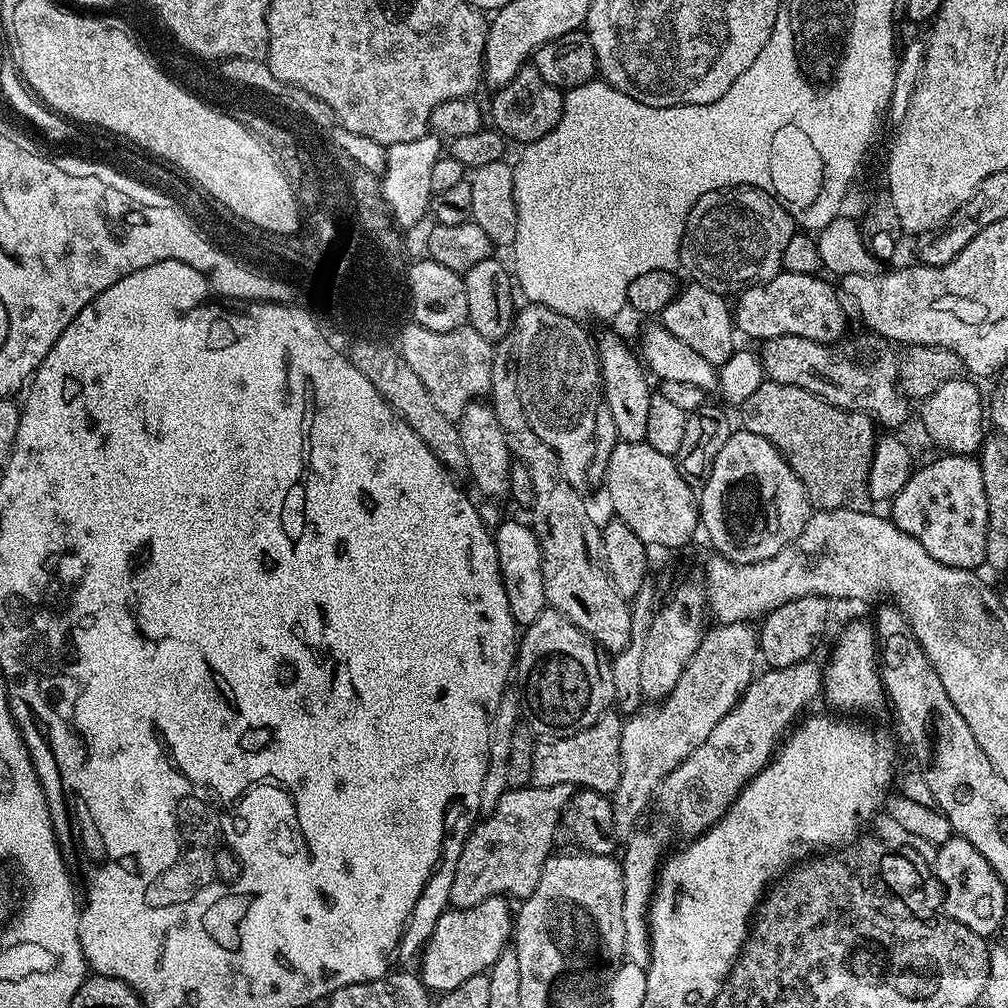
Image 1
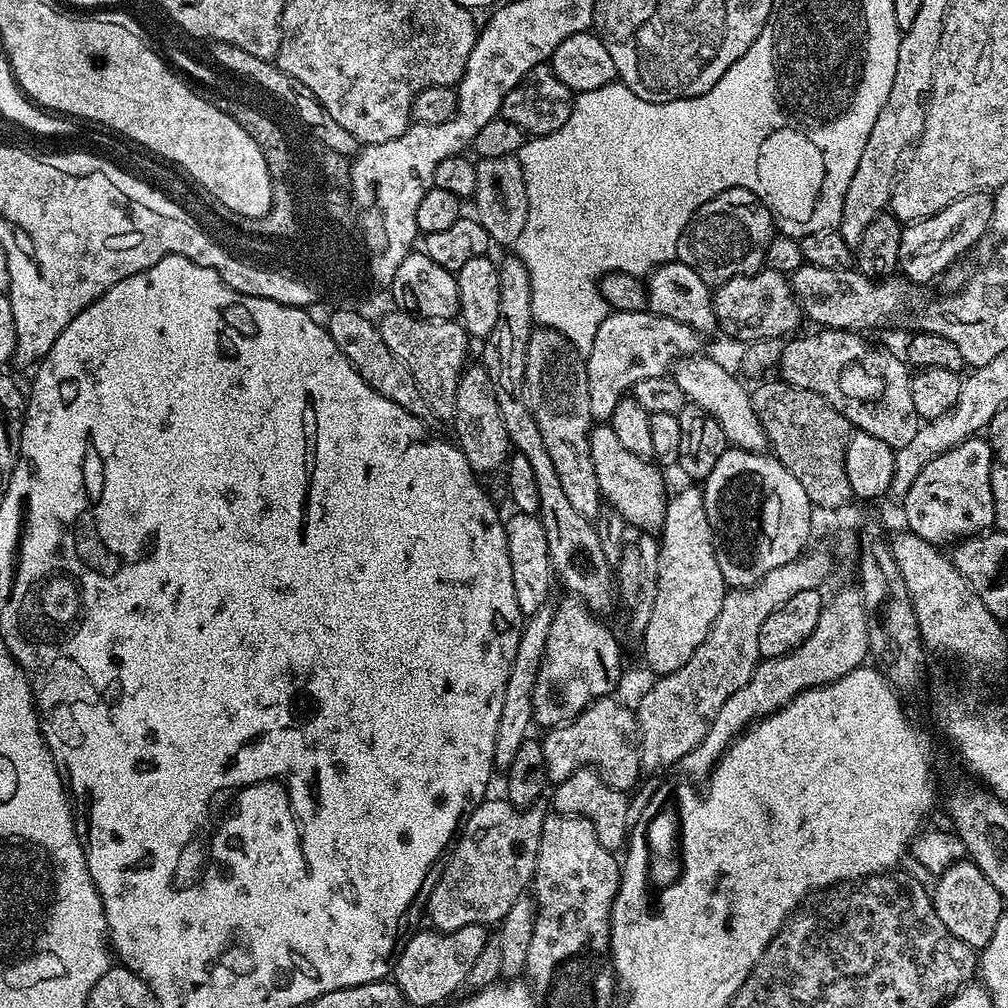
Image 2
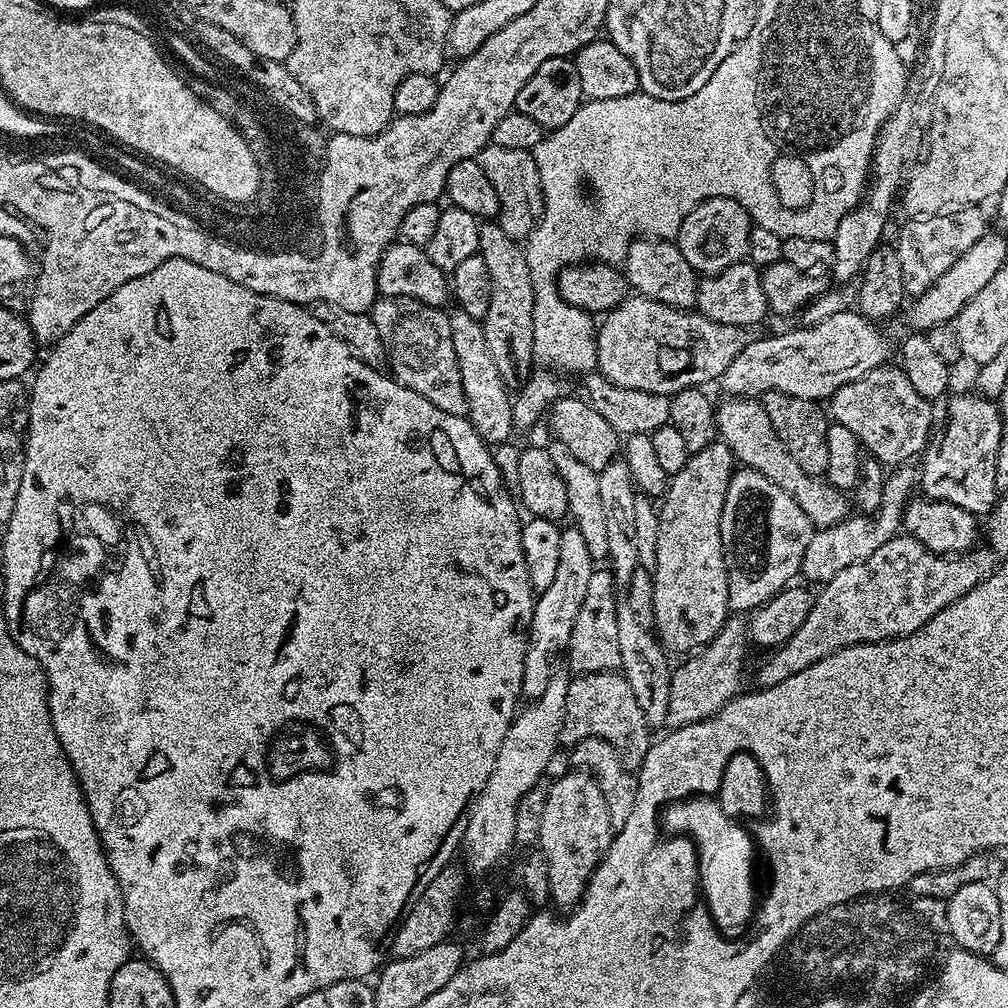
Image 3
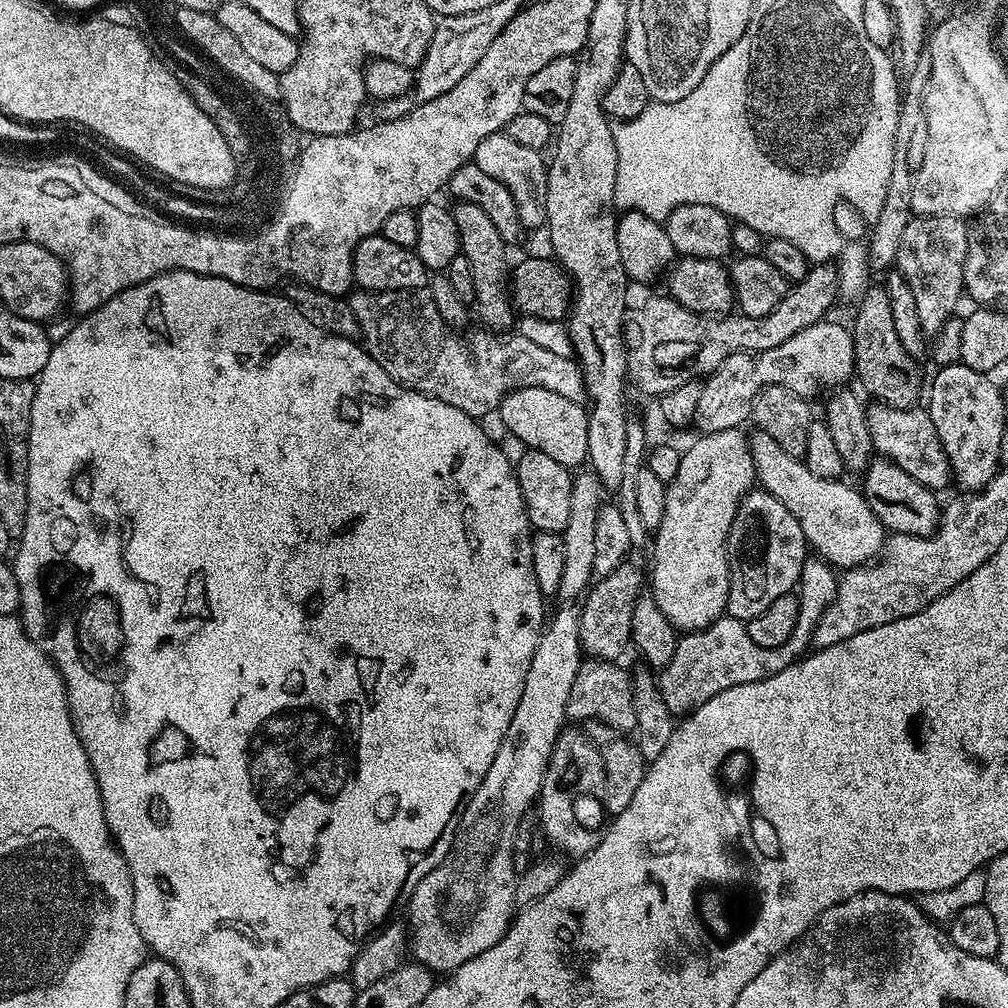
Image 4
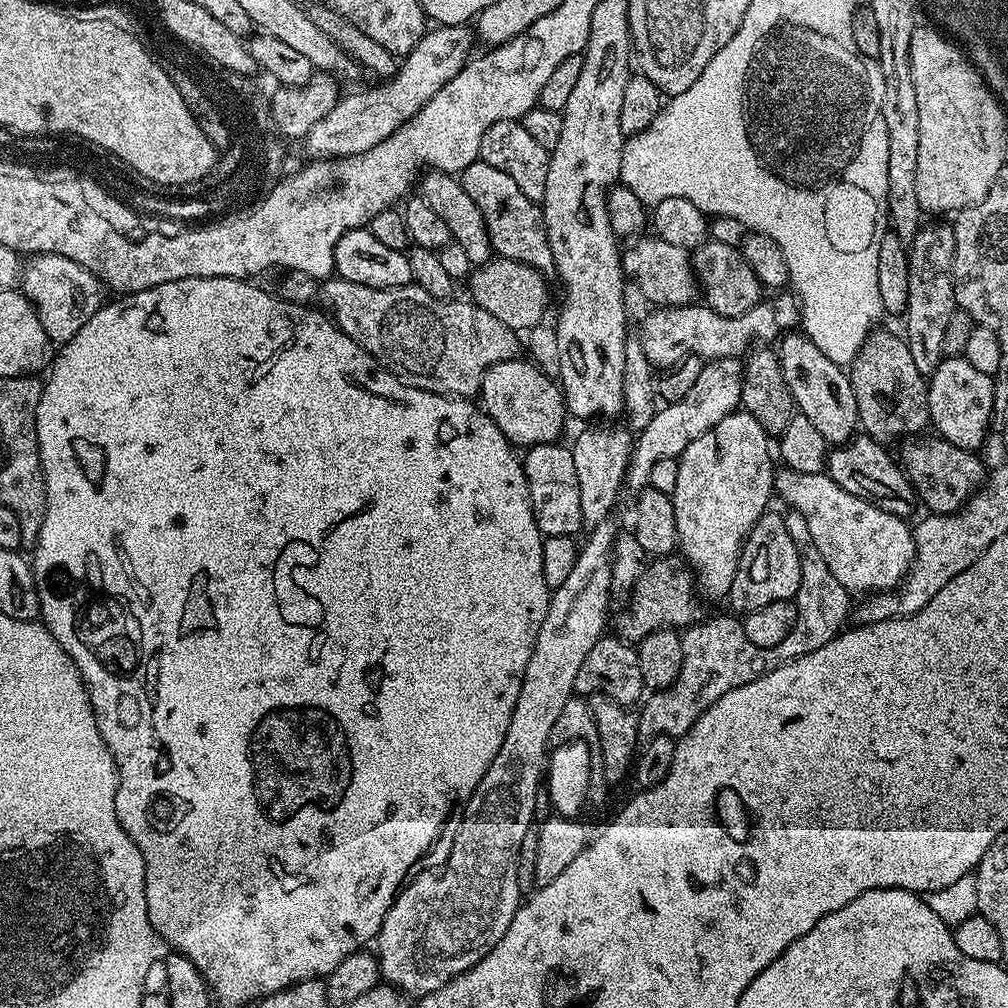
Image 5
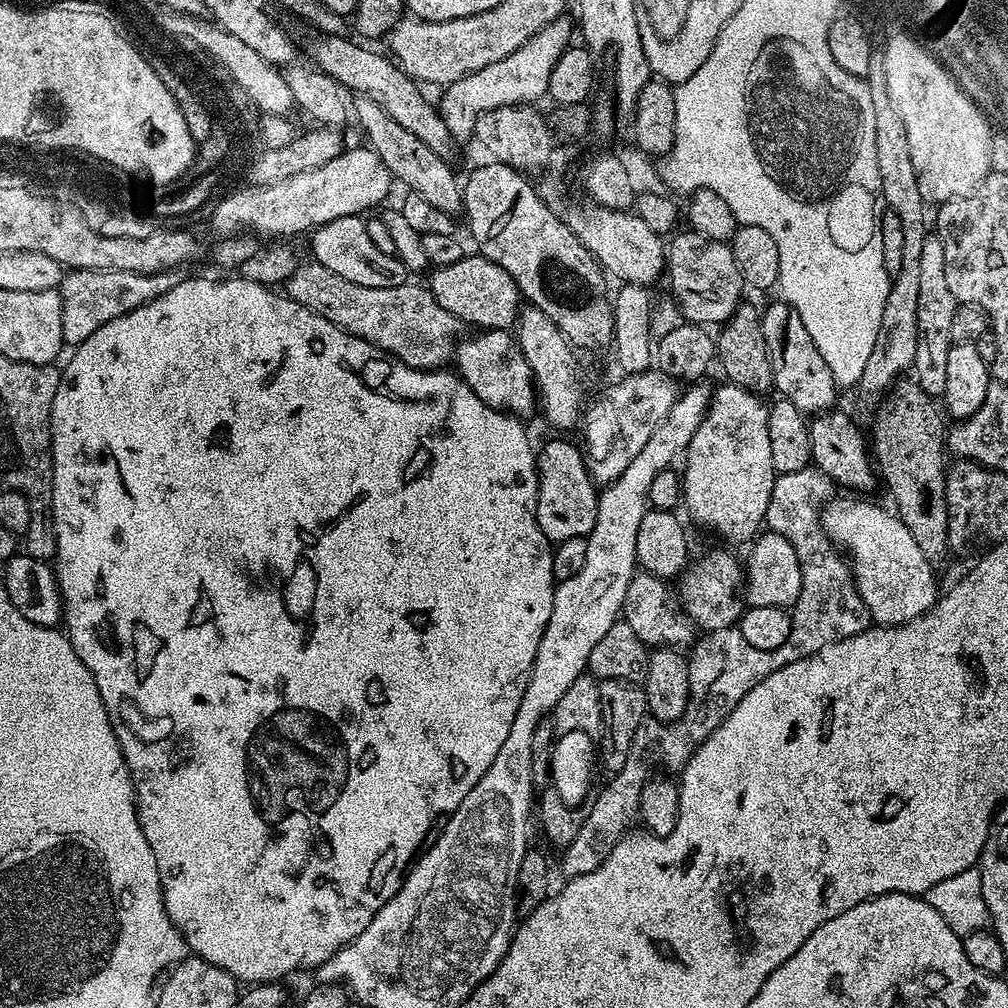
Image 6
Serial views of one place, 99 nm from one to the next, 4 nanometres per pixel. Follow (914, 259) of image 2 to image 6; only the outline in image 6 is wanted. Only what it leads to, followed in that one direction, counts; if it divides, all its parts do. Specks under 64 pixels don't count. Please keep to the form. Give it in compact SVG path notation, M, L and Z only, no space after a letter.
M932 234L922 242L922 256L919 259L919 289L917 306L917 354L914 363L915 379L922 390L931 398L940 398L944 394L946 384L946 354L950 347L950 321L954 319L957 302L954 294L950 294L950 286L946 286L946 250L942 250L940 237Z

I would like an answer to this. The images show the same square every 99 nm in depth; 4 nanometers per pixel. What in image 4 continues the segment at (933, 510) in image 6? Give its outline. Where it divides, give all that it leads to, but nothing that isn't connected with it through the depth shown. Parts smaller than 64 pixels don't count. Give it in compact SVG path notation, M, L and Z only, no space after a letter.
M884 286L871 288L869 287L859 297L854 326L852 325L857 379L860 378L865 390L881 403L892 408L915 407L924 388L917 366L919 363L915 357L906 354L905 347L898 340L886 288Z

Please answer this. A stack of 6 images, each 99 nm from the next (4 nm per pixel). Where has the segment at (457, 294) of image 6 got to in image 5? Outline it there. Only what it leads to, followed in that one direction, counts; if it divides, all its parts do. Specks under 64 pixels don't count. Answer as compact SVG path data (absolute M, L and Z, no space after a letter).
M502 256L479 265L471 273L471 280L471 299L479 308L498 318L498 322L506 322L506 326L510 326L517 334L541 327L543 320L540 319L548 308L548 284L544 281L547 280L545 273L539 268Z

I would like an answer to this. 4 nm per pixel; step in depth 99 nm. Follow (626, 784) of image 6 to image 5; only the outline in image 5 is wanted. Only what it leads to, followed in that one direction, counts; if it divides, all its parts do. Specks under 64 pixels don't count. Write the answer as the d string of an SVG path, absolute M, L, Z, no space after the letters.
M789 511L784 516L786 530L790 530L790 538L794 538L794 546L800 555L800 585L794 597L796 606L796 625L778 646L759 648L746 638L744 625L735 615L714 616L710 620L701 619L683 629L682 642L682 670L678 670L678 678L668 688L653 691L639 705L638 719L640 721L640 736L655 738L666 736L679 738L685 736L698 722L698 718L722 694L738 686L746 686L746 682L754 682L759 676L770 674L778 666L790 662L794 658L802 658L820 647L826 646L834 637L845 631L853 611L853 601L850 594L830 574L830 566L826 566L826 558L818 554L818 546L810 538L810 526L802 514Z

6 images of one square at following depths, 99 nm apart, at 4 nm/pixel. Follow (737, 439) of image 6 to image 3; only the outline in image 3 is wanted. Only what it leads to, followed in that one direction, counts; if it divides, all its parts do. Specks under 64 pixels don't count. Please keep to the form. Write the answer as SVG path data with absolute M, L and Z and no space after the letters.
M713 442L698 452L689 455L686 466L678 470L669 479L668 487L662 497L662 503L658 508L658 542L657 542L657 564L651 571L654 582L654 635L669 653L684 652L691 653L693 650L700 650L724 629L724 624L730 619L730 609L728 606L728 575L726 574L726 562L724 561L724 551L722 550L722 534L720 533L720 519L722 518L722 506L726 496L726 486L730 482L734 471L734 457L730 449L725 444Z

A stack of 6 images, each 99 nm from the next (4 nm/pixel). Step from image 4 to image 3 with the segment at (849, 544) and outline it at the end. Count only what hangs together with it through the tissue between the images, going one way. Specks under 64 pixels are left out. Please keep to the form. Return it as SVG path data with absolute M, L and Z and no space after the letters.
M725 398L716 408L716 430L719 443L730 449L733 457L743 467L758 470L762 478L770 478L774 486L782 486L802 506L817 529L829 528L832 524L839 524L849 515L845 493L841 489L832 487L823 479L806 474L794 458L782 446L778 434L774 434L774 422L770 422L770 414L766 414L763 403L756 398Z

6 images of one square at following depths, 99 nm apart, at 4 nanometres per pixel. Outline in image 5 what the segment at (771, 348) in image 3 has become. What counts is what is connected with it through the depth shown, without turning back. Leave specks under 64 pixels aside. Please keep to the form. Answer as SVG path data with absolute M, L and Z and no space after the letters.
M733 356L724 359L709 359L704 365L702 374L694 382L694 387L678 402L664 404L653 414L650 424L635 437L632 447L632 459L628 464L626 477L627 487L633 490L648 487L650 469L658 458L678 458L686 450L694 438L706 434L724 417L739 409L741 398L741 382L743 380L743 363Z

